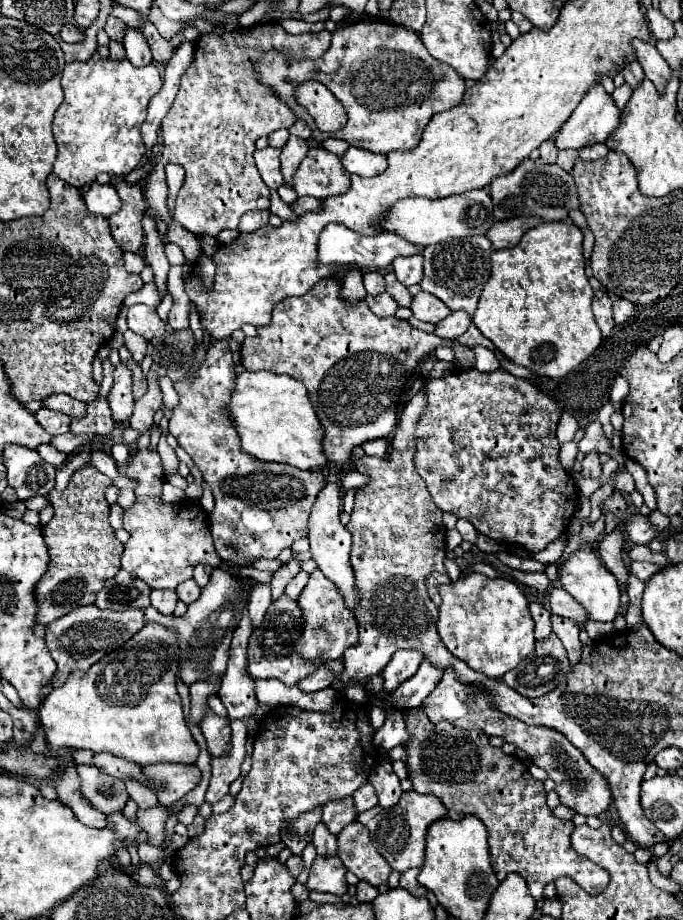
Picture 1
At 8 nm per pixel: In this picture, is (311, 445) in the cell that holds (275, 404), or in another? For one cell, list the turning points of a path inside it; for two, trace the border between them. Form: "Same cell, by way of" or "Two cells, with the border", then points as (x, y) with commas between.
Same cell, by way of (296, 421)

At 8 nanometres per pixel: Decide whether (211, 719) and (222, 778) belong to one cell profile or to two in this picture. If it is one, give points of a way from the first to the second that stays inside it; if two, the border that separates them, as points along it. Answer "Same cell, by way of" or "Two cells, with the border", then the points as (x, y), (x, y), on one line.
Two cells, with the border (212, 758), (224, 755), (229, 750), (229, 745), (232, 737), (230, 721)

